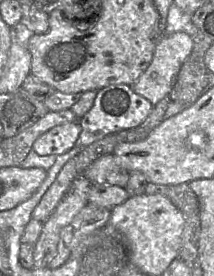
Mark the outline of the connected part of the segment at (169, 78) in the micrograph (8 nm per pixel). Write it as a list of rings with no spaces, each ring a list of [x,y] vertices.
[[[185,32],[166,34],[157,44],[149,67],[131,86],[153,105],[169,94],[184,61],[193,50],[193,39]]]

